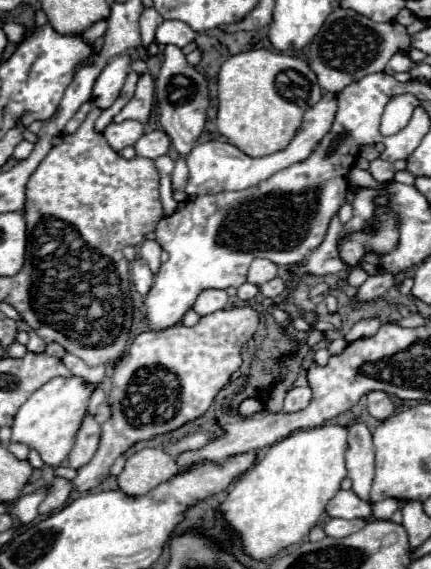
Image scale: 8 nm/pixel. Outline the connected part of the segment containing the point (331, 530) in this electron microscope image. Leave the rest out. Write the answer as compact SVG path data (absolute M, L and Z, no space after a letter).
M331 518L323 530L327 536L333 536L333 538L343 538L347 534L353 534L355 530L361 530L369 520L365 518L353 518L353 520L343 520L343 518Z

